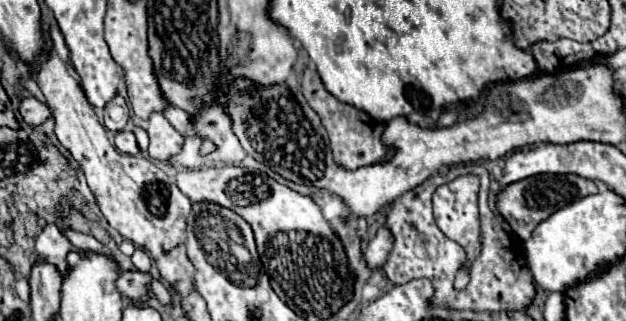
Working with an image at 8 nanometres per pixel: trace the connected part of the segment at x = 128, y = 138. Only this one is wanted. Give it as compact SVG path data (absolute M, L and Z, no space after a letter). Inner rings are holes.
M132 131L118 132L114 137L116 141L116 149L122 151L122 153L128 153L128 155L136 155L140 149L138 149L138 143L136 143L136 137Z

